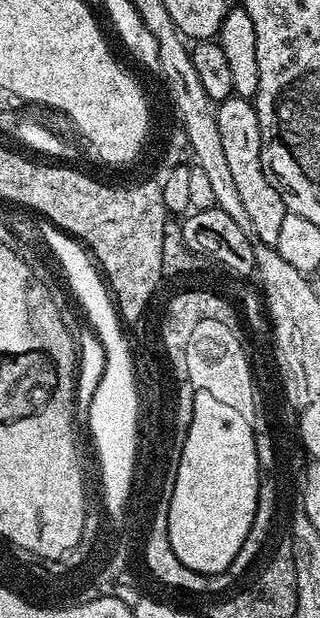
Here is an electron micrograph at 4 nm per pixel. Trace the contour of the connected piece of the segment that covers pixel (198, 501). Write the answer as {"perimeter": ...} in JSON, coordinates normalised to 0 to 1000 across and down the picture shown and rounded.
{"perimeter":[[[644,642],[613,649],[594,681],[553,770],[534,786],[528,812],[531,887],[556,906],[625,929],[688,929],[716,924],[772,864],[794,848],[800,811],[809,803],[813,757],[791,725],[794,689],[759,689],[756,678],[731,673],[691,650]]]}

